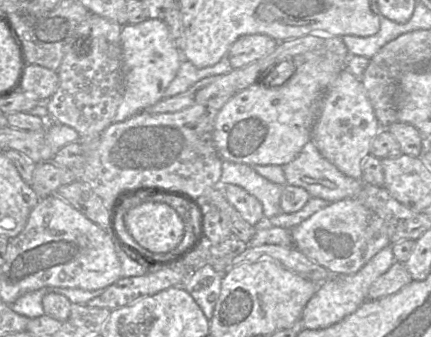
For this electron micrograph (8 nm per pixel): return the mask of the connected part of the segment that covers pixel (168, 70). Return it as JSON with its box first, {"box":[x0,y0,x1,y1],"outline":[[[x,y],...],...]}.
{"box":[115,19,183,122],"outline":[[[147,19],[136,25],[124,25],[121,31],[121,46],[123,99],[117,109],[115,122],[125,121],[162,100],[183,60],[181,51],[172,40],[168,26],[160,19]]]}

